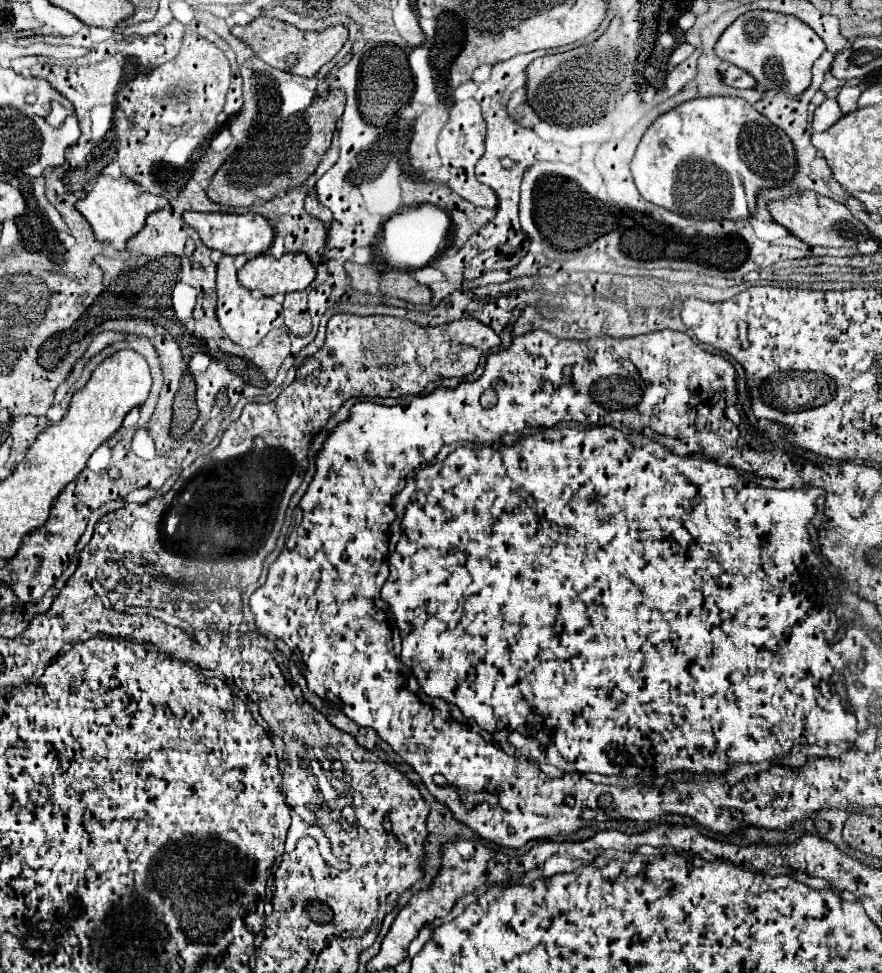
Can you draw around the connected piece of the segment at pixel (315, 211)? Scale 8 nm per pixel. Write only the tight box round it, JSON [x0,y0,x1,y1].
[304,188,332,226]

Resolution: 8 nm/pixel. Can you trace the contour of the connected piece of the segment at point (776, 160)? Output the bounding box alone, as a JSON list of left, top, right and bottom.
[632,96,794,220]

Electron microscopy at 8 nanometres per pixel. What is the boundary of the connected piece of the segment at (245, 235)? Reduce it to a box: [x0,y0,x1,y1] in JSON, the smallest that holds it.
[182,212,274,256]

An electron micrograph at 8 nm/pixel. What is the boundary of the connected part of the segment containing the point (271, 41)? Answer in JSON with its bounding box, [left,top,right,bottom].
[232,18,348,78]

